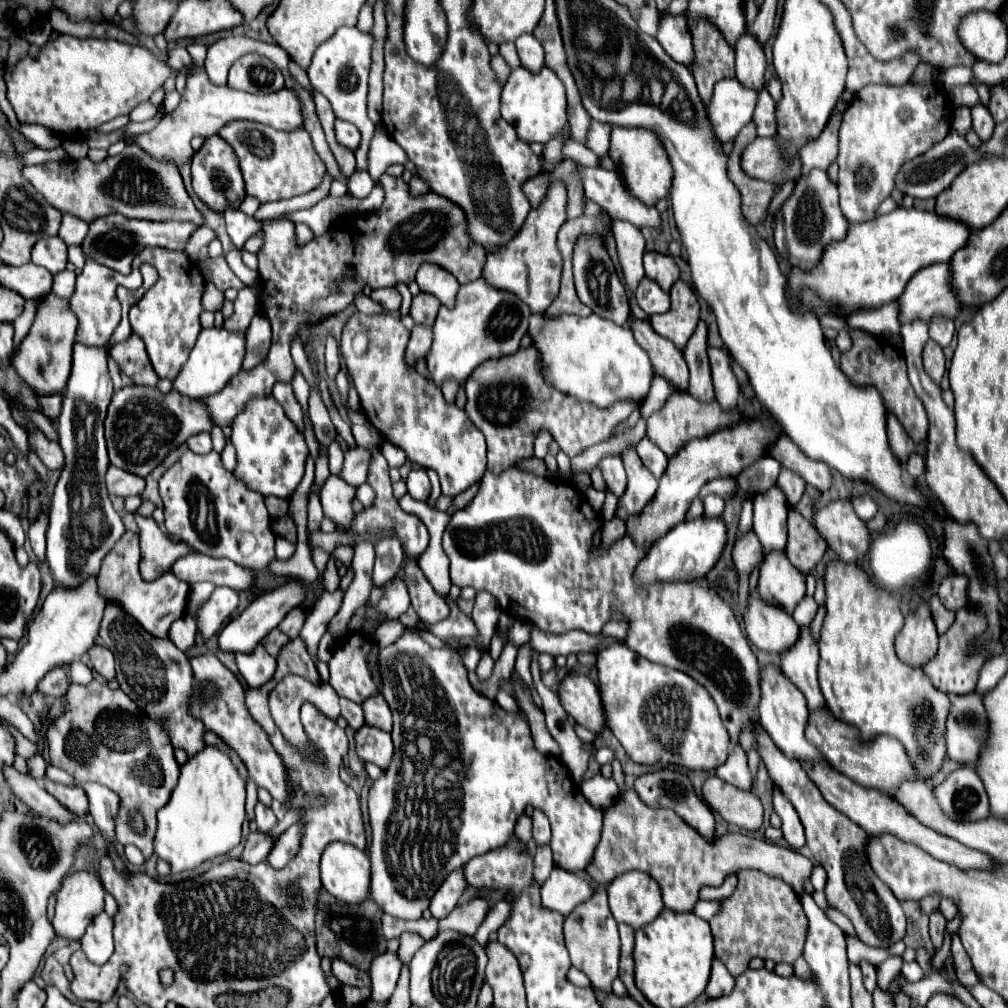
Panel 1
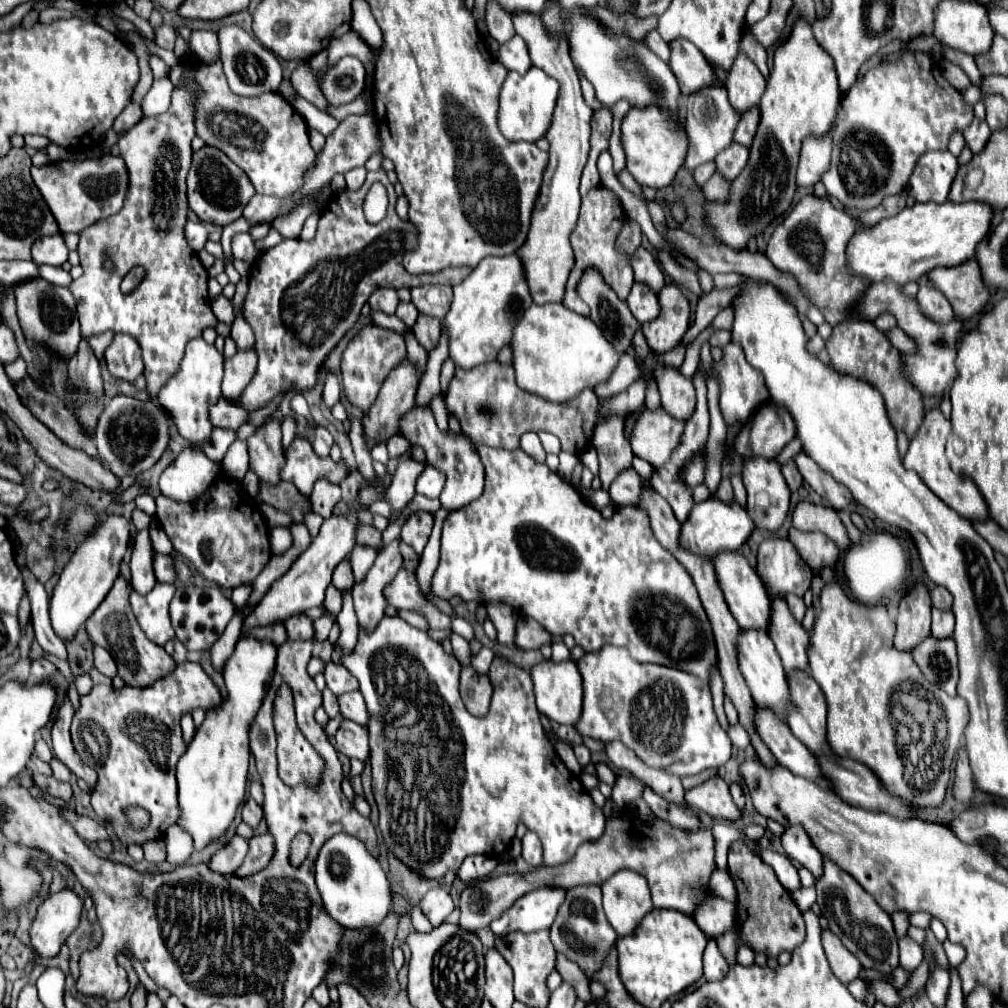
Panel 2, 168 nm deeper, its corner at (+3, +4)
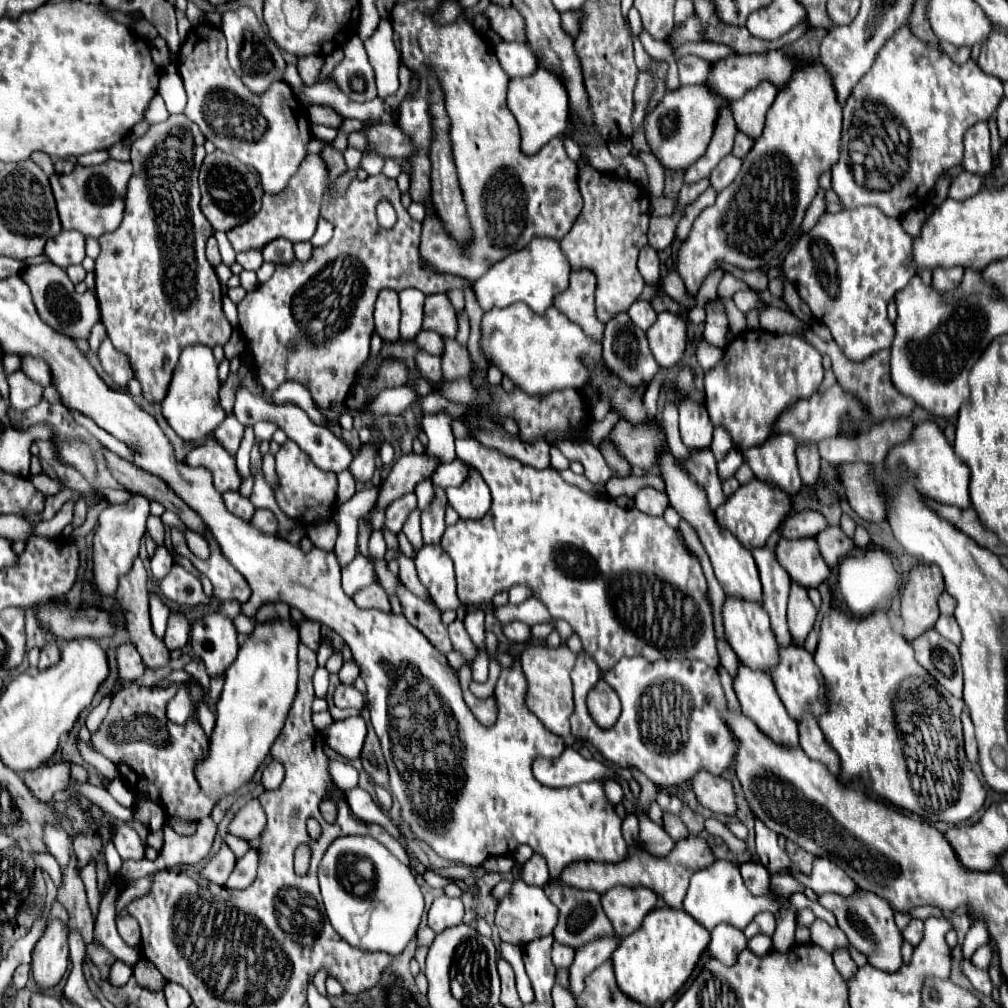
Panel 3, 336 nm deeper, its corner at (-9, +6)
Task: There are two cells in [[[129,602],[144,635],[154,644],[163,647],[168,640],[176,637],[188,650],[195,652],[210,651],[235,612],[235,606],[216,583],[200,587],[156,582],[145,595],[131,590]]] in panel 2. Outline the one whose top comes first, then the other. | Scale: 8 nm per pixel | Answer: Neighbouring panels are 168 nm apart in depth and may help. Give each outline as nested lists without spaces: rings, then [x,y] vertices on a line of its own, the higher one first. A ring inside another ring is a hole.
[[[156,582],[148,594],[139,594],[131,590],[129,602],[132,612],[144,631],[144,635],[159,646],[175,637],[171,623],[169,604],[174,597],[176,586],[165,582]]]
[[[210,583],[205,587],[176,584],[176,590],[169,604],[171,623],[175,637],[190,651],[210,651],[218,637],[226,629],[232,619],[235,606],[224,596],[221,587]]]

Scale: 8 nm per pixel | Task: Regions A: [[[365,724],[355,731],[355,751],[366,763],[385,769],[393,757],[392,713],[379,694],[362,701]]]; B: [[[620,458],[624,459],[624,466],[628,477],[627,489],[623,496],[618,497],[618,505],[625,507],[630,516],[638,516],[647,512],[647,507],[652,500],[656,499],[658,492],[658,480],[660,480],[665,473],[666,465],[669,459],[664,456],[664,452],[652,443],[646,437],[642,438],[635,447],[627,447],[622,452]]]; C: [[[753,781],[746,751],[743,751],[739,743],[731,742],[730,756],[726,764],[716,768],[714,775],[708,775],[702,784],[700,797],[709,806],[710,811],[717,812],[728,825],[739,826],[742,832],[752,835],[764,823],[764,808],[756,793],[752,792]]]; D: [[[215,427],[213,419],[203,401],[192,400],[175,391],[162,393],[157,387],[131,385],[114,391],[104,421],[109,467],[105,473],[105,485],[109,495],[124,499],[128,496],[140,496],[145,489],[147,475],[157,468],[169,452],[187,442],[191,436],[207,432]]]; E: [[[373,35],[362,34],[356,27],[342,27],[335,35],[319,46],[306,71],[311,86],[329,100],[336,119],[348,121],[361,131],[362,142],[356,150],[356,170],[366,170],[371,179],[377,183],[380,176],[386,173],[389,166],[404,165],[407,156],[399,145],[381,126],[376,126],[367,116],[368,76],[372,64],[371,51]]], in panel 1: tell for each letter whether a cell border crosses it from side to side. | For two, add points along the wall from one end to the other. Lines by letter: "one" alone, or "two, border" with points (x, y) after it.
A: two, border (365, 724), (368, 723), (390, 733)
B: two, border (636, 448), (635, 450), (640, 461), (657, 480)
C: two, border (715, 774), (736, 787), (751, 791)
D: two, border (110, 465), (112, 464), (143, 478)
E: two, border (376, 126), (368, 144), (367, 168)

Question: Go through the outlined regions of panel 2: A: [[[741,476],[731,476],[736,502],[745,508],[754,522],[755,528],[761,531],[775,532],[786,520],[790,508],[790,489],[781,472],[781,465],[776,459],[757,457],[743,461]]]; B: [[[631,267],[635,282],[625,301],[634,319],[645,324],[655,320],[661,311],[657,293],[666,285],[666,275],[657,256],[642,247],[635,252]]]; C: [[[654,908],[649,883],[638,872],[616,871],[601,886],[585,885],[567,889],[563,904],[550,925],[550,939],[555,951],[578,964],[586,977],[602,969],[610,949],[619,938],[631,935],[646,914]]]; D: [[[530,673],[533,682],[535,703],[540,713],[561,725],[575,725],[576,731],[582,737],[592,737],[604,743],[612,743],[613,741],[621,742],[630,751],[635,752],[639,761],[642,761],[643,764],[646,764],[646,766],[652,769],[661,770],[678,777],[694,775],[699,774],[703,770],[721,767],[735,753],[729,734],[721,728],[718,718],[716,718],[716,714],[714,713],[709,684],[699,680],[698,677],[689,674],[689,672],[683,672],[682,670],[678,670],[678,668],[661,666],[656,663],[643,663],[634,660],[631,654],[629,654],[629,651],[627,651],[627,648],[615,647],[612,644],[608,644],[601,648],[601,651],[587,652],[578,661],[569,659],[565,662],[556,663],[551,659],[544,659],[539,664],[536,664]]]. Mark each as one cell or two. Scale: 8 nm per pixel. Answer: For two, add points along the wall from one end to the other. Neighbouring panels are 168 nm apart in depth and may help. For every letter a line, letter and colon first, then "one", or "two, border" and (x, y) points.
A: two, border (741, 476), (746, 492), (745, 507)
B: two, border (635, 282), (643, 282), (653, 291), (657, 292)
C: two, border (601, 886), (601, 902), (605, 917), (619, 937)
D: two, border (577, 661), (577, 668), (582, 680), (582, 706), (581, 714), (575, 725)

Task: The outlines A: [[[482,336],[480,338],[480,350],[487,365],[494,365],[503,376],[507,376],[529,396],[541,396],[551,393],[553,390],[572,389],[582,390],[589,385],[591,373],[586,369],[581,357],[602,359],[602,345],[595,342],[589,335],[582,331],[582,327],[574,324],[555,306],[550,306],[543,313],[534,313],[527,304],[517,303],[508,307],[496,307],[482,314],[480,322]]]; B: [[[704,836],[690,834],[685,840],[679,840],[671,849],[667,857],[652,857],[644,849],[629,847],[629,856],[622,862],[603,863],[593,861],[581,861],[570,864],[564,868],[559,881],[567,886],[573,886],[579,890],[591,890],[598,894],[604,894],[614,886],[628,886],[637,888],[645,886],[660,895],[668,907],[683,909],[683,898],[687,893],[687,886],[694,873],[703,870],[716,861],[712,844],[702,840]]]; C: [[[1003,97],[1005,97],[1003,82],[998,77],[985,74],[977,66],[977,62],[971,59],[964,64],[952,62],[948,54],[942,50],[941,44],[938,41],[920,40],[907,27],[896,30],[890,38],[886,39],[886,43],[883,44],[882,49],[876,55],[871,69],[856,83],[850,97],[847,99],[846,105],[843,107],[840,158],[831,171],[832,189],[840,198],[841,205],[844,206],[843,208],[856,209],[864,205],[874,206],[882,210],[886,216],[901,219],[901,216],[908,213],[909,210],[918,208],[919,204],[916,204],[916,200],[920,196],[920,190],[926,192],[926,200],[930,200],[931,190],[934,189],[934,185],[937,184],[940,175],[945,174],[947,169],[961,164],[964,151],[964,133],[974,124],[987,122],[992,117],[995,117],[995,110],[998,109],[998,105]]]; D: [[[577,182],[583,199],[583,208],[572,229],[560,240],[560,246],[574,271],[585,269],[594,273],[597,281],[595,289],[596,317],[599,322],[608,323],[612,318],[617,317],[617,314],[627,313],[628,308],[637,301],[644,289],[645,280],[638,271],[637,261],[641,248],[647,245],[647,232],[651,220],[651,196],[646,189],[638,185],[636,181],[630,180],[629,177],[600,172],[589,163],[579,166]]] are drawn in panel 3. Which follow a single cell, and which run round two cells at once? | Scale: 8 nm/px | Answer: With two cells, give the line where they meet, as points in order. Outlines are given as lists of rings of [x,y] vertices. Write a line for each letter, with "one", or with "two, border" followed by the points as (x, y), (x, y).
A: one
B: one
C: one
D: one

